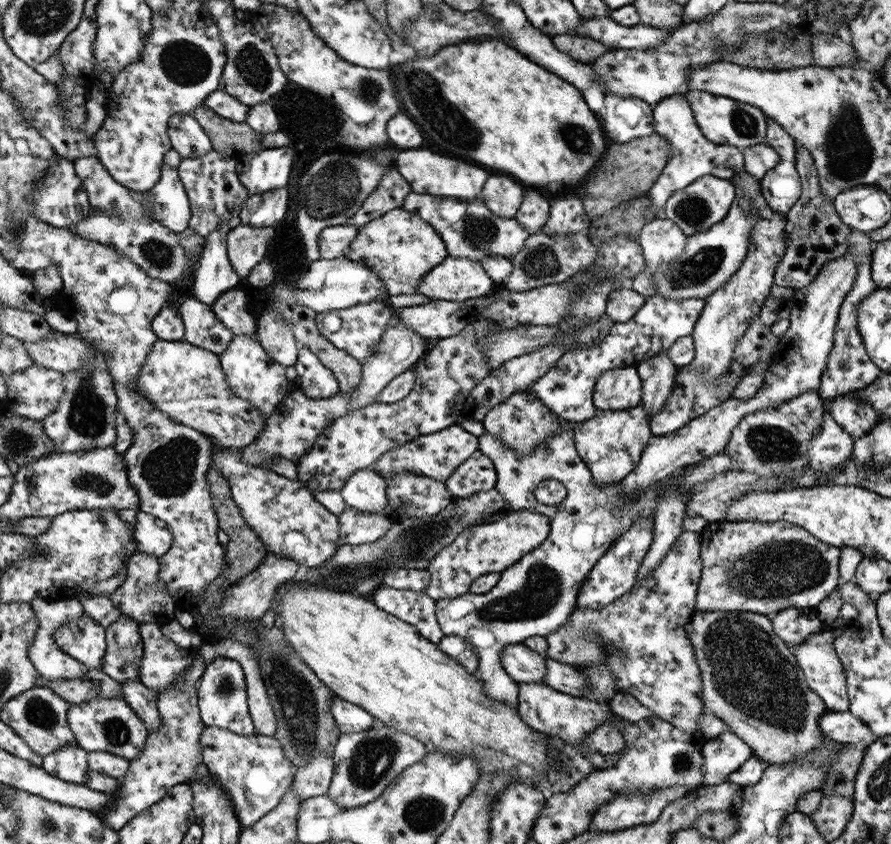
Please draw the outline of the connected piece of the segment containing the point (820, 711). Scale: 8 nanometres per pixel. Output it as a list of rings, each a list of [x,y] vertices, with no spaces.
[[[709,610],[708,612],[696,612],[691,616],[691,619],[688,621],[688,624],[685,626],[687,637],[690,639],[690,644],[694,647],[694,654],[695,659],[697,660],[698,668],[700,669],[700,676],[702,681],[702,688],[701,688],[701,699],[702,704],[705,706],[706,711],[710,711],[711,713],[714,713],[716,717],[720,718],[720,720],[724,721],[724,723],[728,724],[728,729],[730,733],[733,733],[734,735],[738,736],[738,738],[742,739],[742,741],[746,742],[746,745],[750,746],[750,749],[754,752],[754,756],[757,757],[760,761],[764,762],[766,766],[784,766],[785,764],[790,764],[790,762],[798,762],[798,760],[802,760],[802,758],[808,758],[810,754],[814,754],[814,750],[818,748],[818,746],[826,746],[828,744],[828,752],[834,752],[836,756],[838,756],[838,759],[836,759],[836,763],[826,771],[827,779],[824,780],[824,785],[820,787],[820,793],[823,796],[844,796],[844,798],[848,798],[850,801],[854,802],[854,777],[857,777],[858,770],[860,770],[860,766],[862,766],[862,760],[864,760],[864,754],[866,754],[866,750],[862,748],[856,748],[853,746],[850,746],[850,749],[846,749],[846,746],[840,747],[838,749],[838,753],[836,751],[832,751],[832,746],[836,746],[836,742],[824,737],[822,735],[822,731],[820,731],[820,727],[818,727],[818,722],[820,722],[820,718],[822,715],[827,712],[826,705],[824,704],[824,701],[808,686],[808,683],[806,682],[803,670],[801,669],[801,666],[798,664],[798,661],[796,660],[796,657],[794,655],[793,650],[790,649],[790,647],[773,631],[773,624],[771,623],[771,617],[767,617],[764,614],[756,614],[754,612],[728,612],[727,610]]]

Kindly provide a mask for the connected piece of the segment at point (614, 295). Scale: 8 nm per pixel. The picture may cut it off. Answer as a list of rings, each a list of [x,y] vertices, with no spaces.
[[[631,288],[614,290],[608,297],[606,315],[614,324],[629,322],[644,306],[646,300],[647,297]]]

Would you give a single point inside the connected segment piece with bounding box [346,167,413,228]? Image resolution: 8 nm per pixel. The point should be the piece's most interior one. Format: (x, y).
(394, 188)

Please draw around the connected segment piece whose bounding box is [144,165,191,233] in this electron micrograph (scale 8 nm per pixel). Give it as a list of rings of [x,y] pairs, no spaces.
[[[164,165],[160,180],[144,193],[149,194],[155,220],[175,233],[186,230],[191,215],[190,203],[176,168]]]

